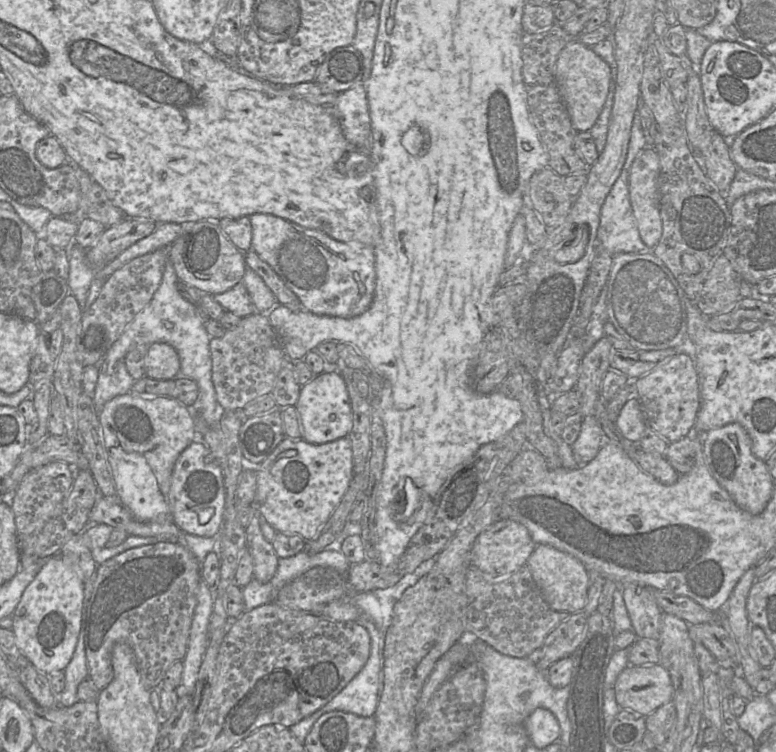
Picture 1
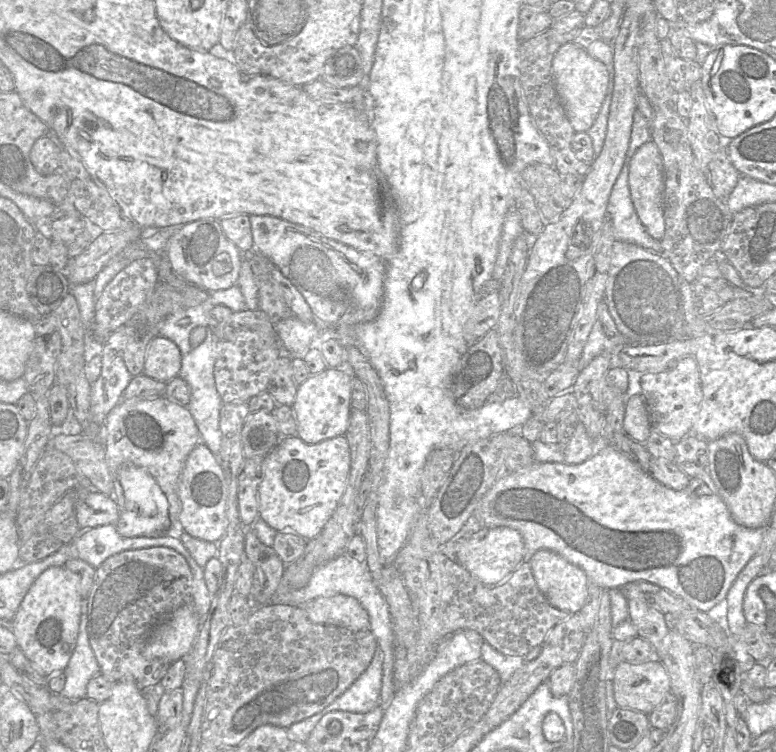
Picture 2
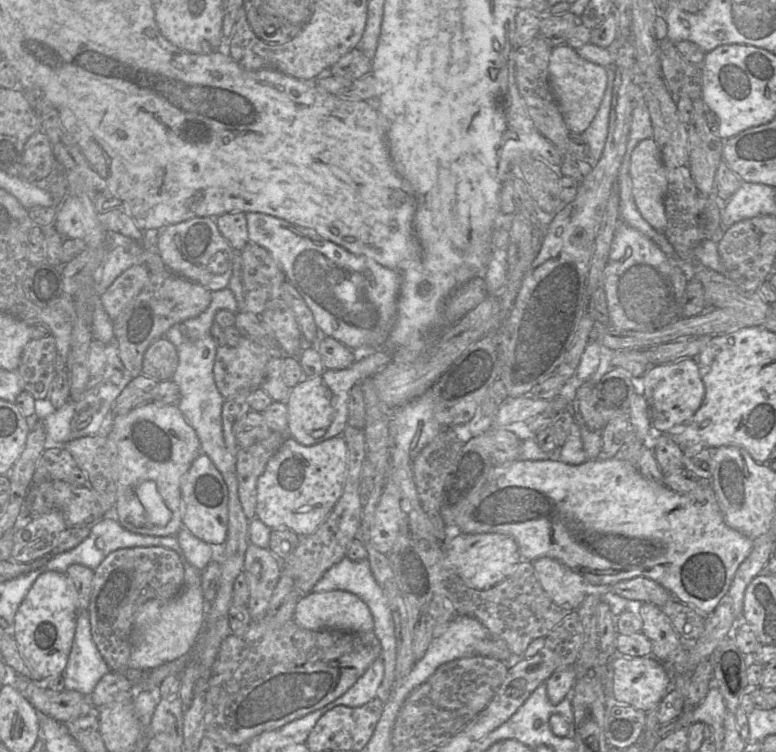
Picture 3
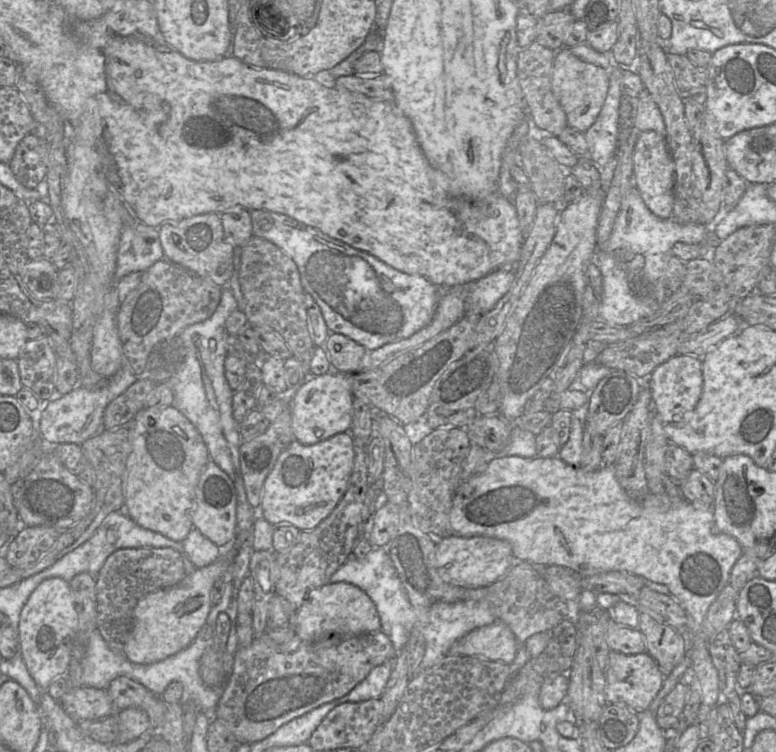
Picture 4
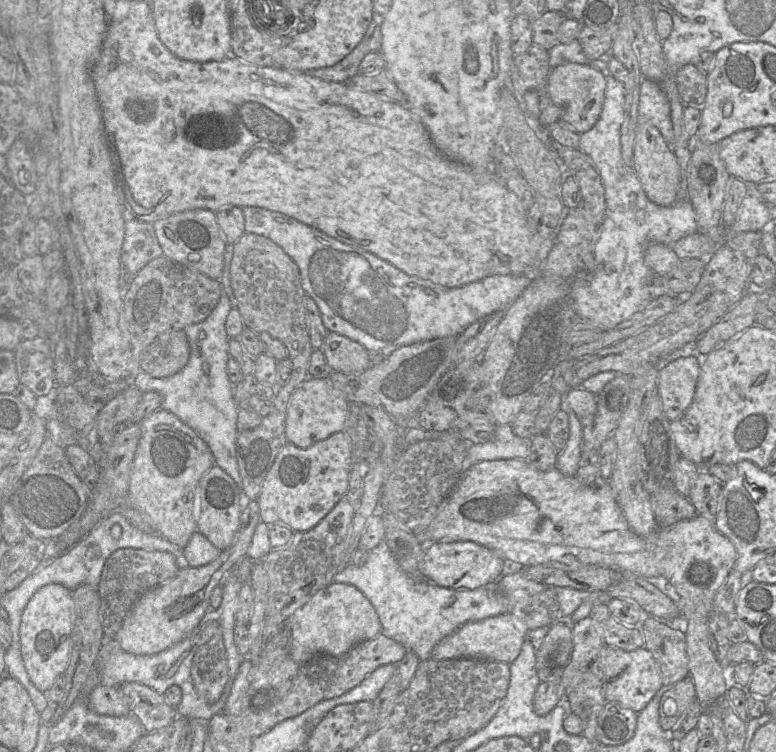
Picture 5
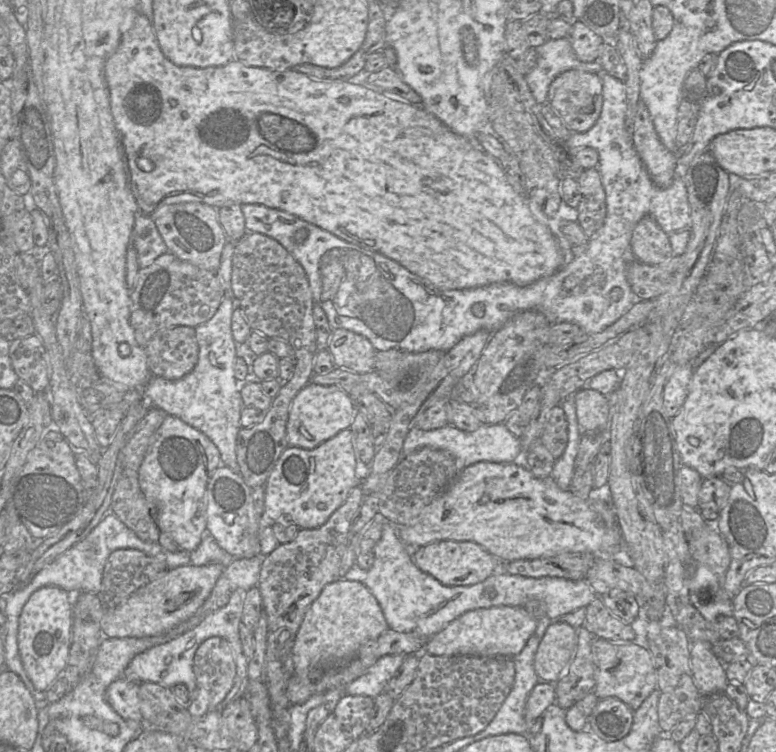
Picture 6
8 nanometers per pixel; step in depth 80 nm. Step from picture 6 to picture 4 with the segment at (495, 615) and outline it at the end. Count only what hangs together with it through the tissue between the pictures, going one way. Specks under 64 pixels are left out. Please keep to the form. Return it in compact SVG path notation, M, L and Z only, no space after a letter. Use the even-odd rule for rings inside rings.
M501 621L476 628L454 643L448 656L476 656L511 664L519 643L510 628Z

